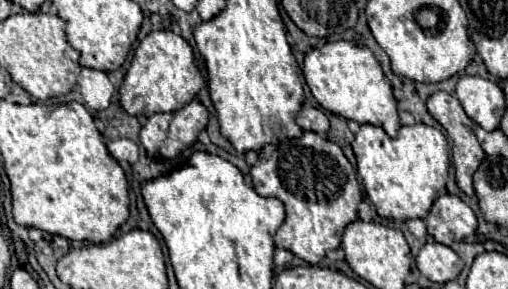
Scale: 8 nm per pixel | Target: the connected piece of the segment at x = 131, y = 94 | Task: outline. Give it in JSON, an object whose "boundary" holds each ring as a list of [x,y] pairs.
{"boundary":[[[153,31],[135,49],[131,67],[125,73],[125,81],[119,89],[121,107],[129,115],[143,113],[149,117],[155,113],[173,113],[193,101],[201,87],[203,77],[193,63],[191,45],[171,31]]]}

